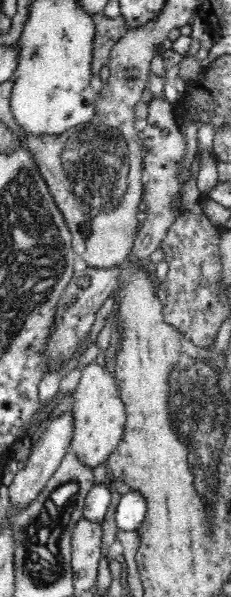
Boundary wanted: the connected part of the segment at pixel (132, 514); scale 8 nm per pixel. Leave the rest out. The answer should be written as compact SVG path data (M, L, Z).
M138 489L121 494L114 518L116 525L124 531L138 530L147 513L147 500Z

